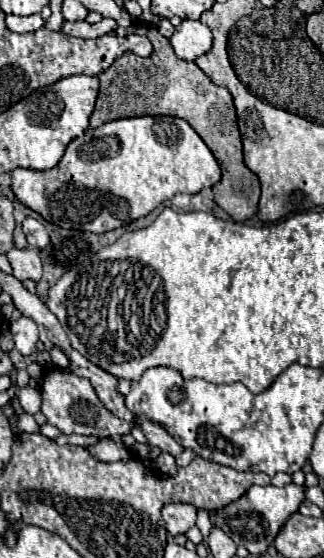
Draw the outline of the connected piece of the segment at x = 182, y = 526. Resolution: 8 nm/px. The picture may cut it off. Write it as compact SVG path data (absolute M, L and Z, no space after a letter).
M171 502L163 506L161 512L163 512L165 528L171 536L187 532L195 524L195 518L197 518L197 508L191 504L181 504L181 502Z

